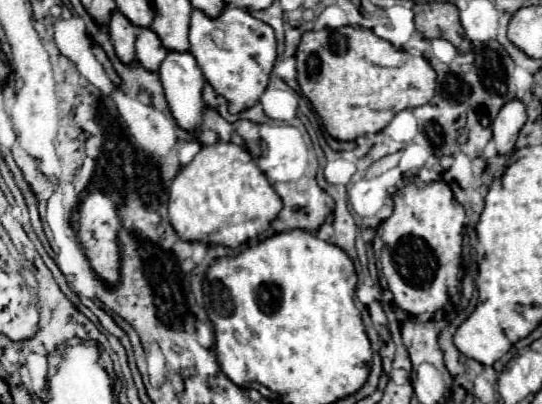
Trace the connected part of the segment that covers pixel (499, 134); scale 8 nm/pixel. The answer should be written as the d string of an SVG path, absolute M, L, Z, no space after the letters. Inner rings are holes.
M520 99L506 101L492 125L496 149L500 155L508 155L514 151L518 131L524 127L524 123L526 123L526 105Z

